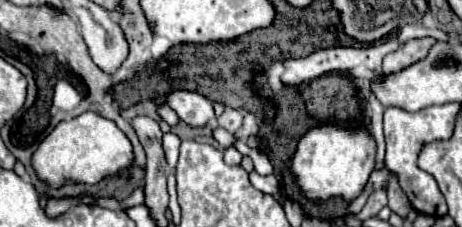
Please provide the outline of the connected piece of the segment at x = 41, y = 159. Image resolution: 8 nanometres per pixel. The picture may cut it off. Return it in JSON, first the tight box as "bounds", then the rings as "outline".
{"bounds":[32,112,134,188],"outline":[[[84,112],[72,120],[62,120],[46,134],[32,154],[32,168],[48,188],[62,188],[68,180],[80,184],[98,184],[108,176],[126,174],[134,164],[134,150],[126,134],[114,120],[96,112]]]}

